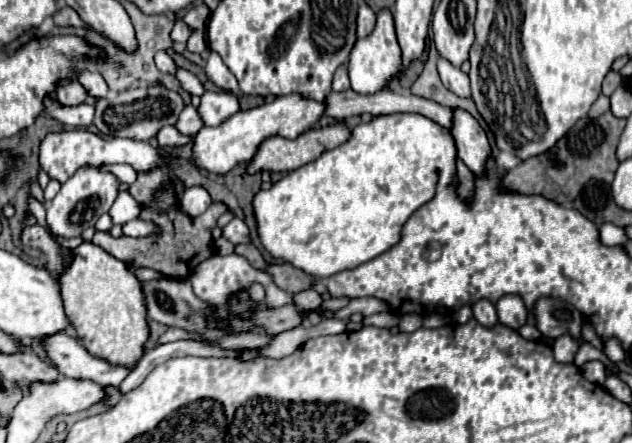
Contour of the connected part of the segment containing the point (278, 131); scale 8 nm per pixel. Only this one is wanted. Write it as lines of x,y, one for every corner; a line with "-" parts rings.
300,93
276,97
274,101
264,103
256,109
238,111
236,115
232,115
222,125
202,127
196,133
196,139
194,139
196,165
210,171
210,173
218,173
218,175
228,173
234,165
248,163
264,139
268,139
272,135
296,139
302,133
310,131
324,115
326,115
326,101
314,101
310,97
302,97

